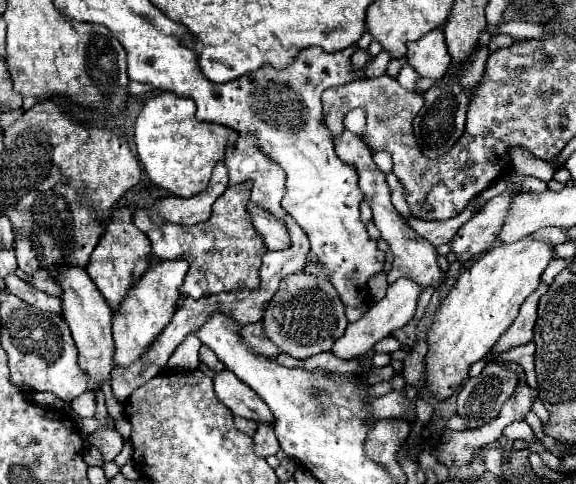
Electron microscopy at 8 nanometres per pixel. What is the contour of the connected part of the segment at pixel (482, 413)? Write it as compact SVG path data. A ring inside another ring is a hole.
M487 362L477 378L467 378L457 396L457 414L469 420L469 428L479 428L493 420L501 404L515 392L519 376L501 362Z

